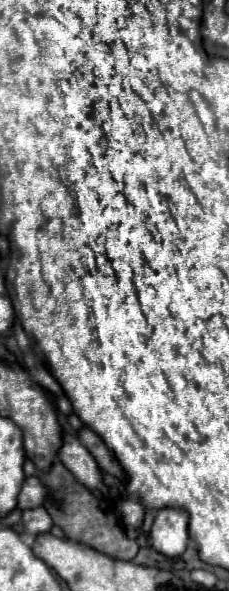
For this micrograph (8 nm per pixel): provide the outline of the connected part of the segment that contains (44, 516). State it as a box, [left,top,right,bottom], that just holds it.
[22,507,52,535]

